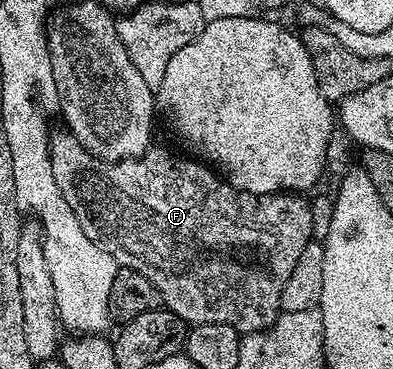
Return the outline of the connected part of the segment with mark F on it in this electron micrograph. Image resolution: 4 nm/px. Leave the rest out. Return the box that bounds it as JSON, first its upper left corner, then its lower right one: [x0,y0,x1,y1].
[50,129,312,336]

